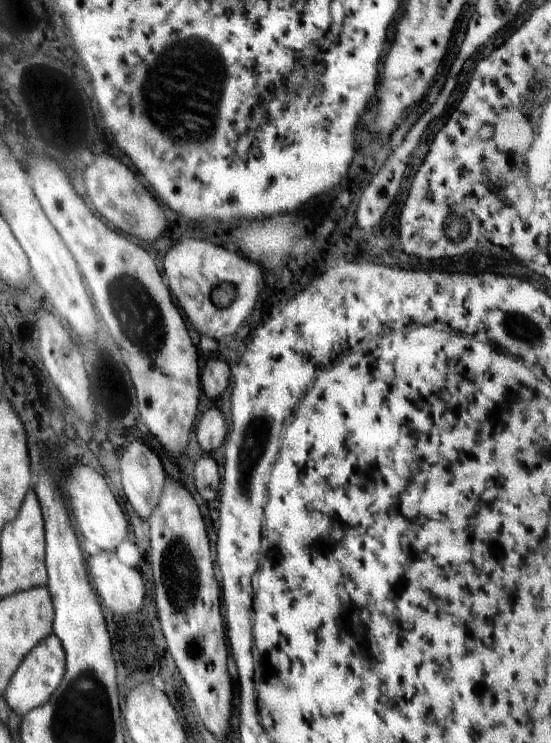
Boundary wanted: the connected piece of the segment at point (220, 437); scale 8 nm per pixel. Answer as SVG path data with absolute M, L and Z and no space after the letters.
M218 408L206 410L195 425L198 442L204 452L220 448L225 443L224 438L228 432L224 414Z

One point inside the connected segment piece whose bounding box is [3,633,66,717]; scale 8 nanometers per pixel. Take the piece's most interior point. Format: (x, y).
(39, 674)

